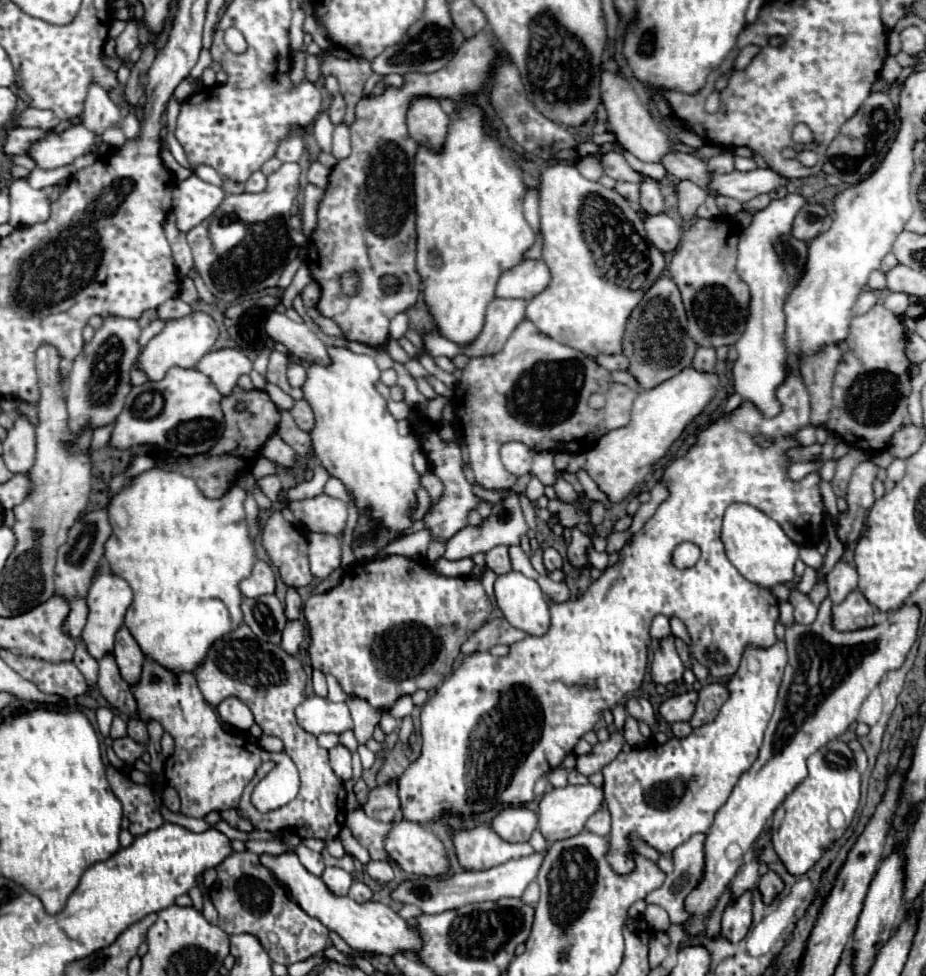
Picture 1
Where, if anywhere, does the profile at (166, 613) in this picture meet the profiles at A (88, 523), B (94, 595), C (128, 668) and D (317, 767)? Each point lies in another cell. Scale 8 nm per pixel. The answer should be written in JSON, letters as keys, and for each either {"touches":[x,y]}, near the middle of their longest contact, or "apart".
{"A":{"touches":[110,533]},"B":{"touches":[129,587]},"C":{"touches":[135,640]},"D":{"touches":[213,644]}}

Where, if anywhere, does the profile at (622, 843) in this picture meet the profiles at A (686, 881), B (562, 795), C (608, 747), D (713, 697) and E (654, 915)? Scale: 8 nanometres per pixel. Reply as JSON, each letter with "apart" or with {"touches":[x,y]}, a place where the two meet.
{"A":{"touches":[687,839]},"B":{"touches":[604,795]},"C":{"touches":[610,761]},"D":{"touches":[718,709]},"E":"apart"}

